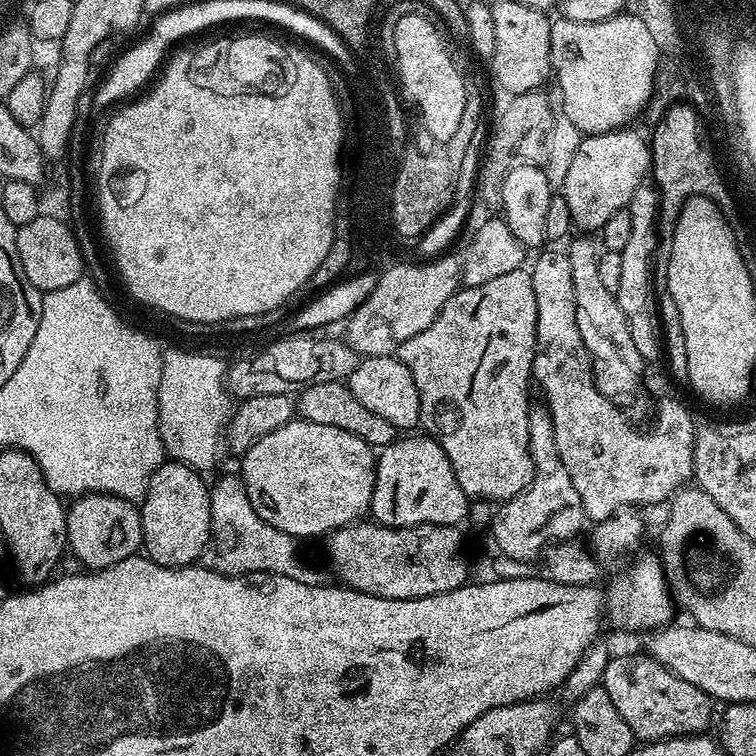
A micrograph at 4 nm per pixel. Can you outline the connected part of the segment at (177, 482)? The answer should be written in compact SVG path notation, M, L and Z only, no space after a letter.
M165 462L148 479L148 489L139 505L143 551L155 564L167 568L186 568L201 559L211 538L209 485L189 464Z

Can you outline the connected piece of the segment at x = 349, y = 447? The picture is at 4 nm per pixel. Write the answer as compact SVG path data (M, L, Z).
M293 418L286 426L278 426L278 430L274 430L274 434L266 434L266 438L258 438L258 442L254 442L254 446L250 446L250 450L244 453L239 461L239 464L241 464L238 472L244 481L246 494L249 495L252 507L258 512L258 516L263 521L295 538L303 538L302 536L320 536L320 538L324 538L327 537L329 532L337 532L337 530L348 524L363 521L369 515L372 506L372 495L374 494L376 457L377 453L372 447L366 442L362 442L362 438L354 438L354 434L350 434L350 430L338 430L338 426L318 426L318 422Z

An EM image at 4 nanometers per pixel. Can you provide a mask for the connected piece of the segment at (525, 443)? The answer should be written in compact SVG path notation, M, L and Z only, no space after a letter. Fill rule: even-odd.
M519 267L510 270L510 274L502 274L490 282L482 282L482 286L461 287L446 302L446 306L442 306L438 318L434 318L434 322L430 322L430 326L426 326L426 330L414 334L414 338L406 338L406 342L402 342L402 346L396 349L394 355L397 360L402 361L408 367L414 378L414 386L418 386L420 424L423 431L433 440L444 445L444 453L446 458L450 458L454 478L458 478L458 486L462 486L462 490L469 498L476 499L477 496L480 500L503 502L514 498L514 494L526 490L530 486L534 474L534 462L530 458L530 434L528 433L528 409L530 407L528 384L530 388L533 383L532 363L536 357L536 299L534 298L531 271Z

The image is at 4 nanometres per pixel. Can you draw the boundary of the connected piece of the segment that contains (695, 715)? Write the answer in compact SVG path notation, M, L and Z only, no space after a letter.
M647 654L613 655L606 666L602 686L614 702L614 710L626 718L633 737L640 742L669 740L672 736L694 736L705 731L712 720L714 701L698 686L690 686L678 674Z

